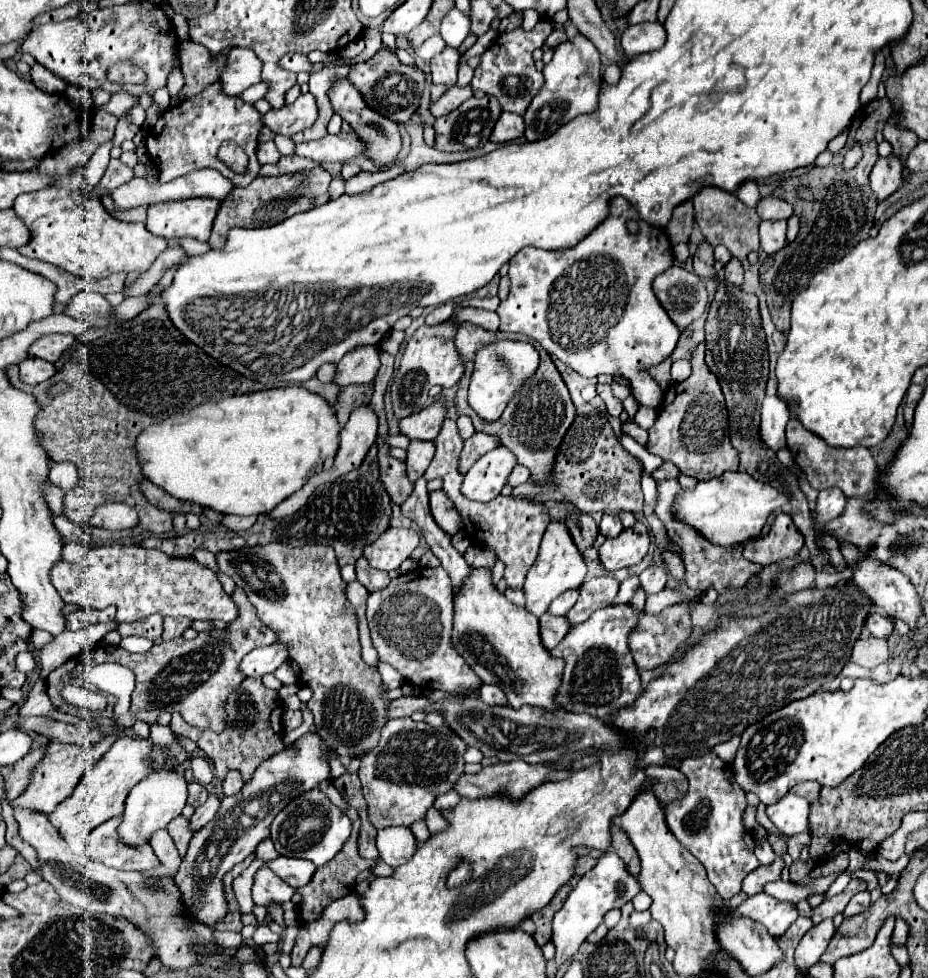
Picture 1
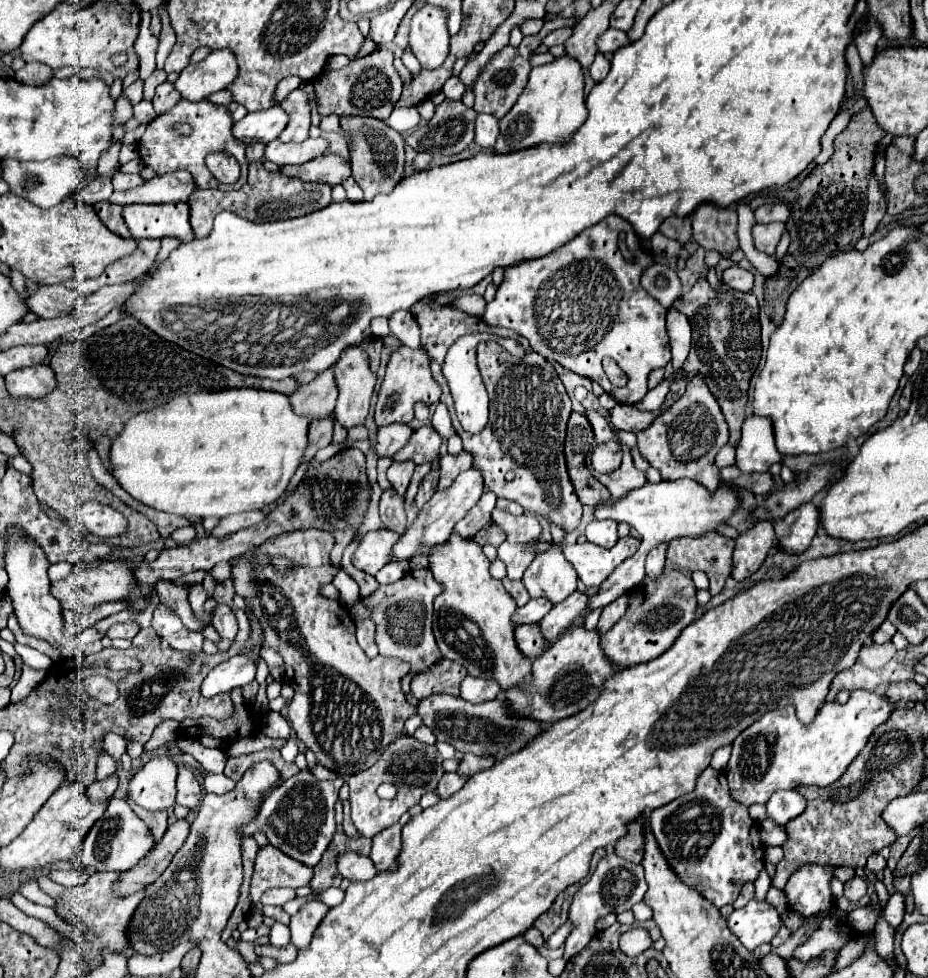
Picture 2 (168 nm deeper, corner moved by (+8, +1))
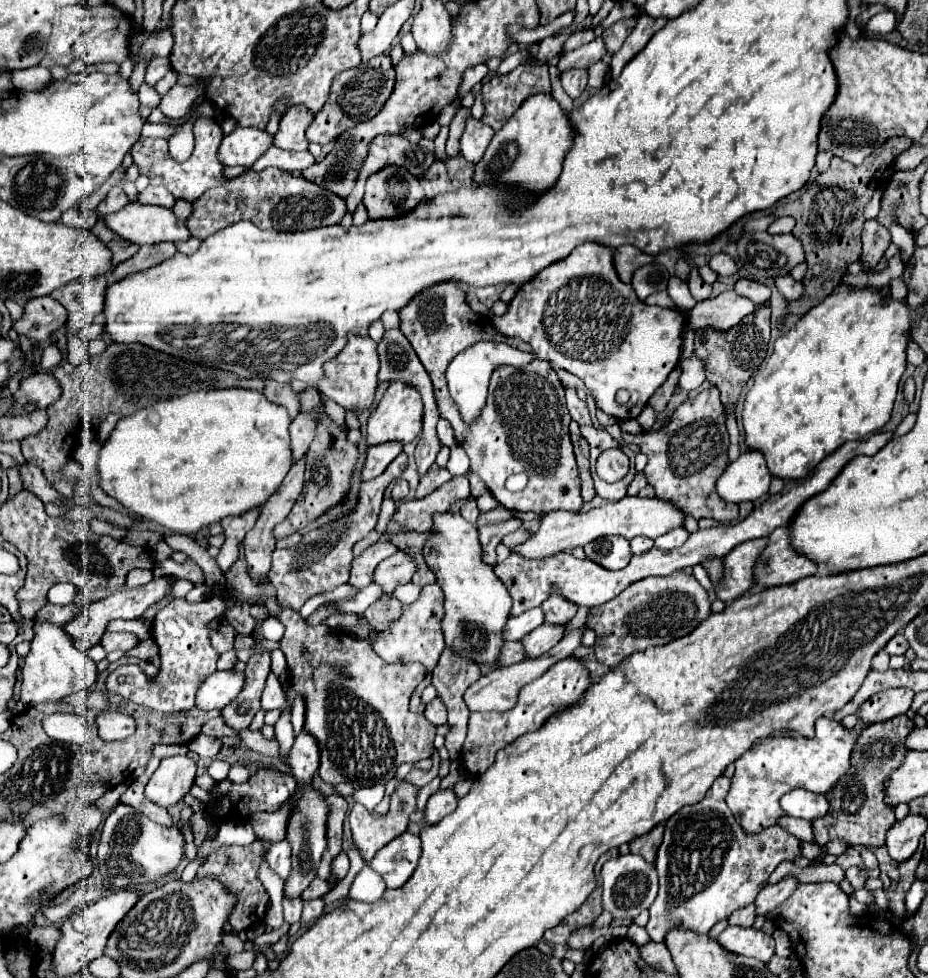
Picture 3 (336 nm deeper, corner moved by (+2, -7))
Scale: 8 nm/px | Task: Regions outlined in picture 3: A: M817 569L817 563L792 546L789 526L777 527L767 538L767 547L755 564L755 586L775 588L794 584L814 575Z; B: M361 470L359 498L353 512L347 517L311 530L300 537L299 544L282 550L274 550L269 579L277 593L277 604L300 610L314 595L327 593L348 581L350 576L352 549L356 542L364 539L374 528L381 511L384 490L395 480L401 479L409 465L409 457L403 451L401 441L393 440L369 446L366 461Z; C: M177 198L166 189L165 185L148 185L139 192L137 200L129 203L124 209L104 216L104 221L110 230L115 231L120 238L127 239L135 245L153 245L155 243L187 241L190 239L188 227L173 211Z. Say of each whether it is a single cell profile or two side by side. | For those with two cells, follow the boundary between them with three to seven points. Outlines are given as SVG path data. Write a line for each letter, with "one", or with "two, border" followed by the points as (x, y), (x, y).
A: one
B: two, border (402, 449), (379, 474), (363, 482)
C: two, border (136, 200), (142, 203), (172, 208)

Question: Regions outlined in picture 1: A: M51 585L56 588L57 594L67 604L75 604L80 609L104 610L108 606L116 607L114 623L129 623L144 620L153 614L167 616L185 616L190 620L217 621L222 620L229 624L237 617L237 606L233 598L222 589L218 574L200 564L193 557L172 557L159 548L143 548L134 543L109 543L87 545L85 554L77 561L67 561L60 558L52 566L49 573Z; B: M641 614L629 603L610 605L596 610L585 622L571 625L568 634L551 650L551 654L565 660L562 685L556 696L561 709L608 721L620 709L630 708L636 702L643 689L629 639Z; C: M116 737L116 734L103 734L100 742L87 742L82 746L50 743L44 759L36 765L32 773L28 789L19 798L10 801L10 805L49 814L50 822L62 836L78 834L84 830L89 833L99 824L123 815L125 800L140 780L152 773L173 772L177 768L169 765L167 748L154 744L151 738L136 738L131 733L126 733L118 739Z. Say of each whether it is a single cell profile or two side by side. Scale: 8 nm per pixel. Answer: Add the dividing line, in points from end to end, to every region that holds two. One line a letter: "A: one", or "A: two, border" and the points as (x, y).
A: one
B: one
C: two, border (116, 738), (99, 760), (85, 771), (71, 794), (50, 814)

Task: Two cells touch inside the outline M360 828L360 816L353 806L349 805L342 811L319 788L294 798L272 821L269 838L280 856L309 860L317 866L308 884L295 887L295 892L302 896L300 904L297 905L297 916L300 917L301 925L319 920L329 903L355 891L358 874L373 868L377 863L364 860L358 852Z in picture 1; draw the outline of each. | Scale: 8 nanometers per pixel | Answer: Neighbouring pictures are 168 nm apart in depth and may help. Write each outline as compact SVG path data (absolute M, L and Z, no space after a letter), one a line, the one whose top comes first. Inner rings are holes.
M319 788L301 794L280 811L270 827L273 844L280 856L309 860L315 866L325 866L340 852L350 837L352 823L344 811L330 802Z
M349 805L348 808L344 811L345 814L350 818L352 823L352 831L350 837L344 842L340 852L336 853L336 856L332 858L332 861L327 862L325 866L317 867L317 870L314 871L314 875L310 879L308 884L305 884L302 887L295 887L295 892L302 896L300 904L297 905L297 916L300 917L301 925L305 925L313 920L319 920L321 914L324 913L324 908L329 905L329 903L343 898L344 895L351 894L352 891L355 891L356 878L358 874L364 872L366 869L373 868L377 863L364 860L358 852L358 838L359 831L361 828L360 816L358 811Z

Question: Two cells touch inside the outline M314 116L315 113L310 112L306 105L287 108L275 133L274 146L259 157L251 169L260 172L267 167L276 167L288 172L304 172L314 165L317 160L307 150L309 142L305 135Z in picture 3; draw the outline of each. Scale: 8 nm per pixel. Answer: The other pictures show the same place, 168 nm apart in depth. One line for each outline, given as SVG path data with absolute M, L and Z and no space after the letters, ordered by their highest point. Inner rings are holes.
M306 105L287 108L275 133L274 146L285 151L306 151L309 147L306 129L312 124L314 116L315 113L310 112Z
M270 146L270 149L251 165L253 171L263 171L267 167L276 167L277 169L288 172L301 171L314 165L317 160L312 156L309 150L306 151L285 151L276 146Z

